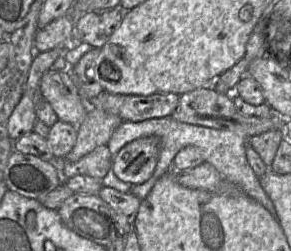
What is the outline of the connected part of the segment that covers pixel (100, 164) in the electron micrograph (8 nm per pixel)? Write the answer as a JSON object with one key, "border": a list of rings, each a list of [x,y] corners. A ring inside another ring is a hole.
{"border":[[[107,145],[96,147],[76,162],[55,160],[64,179],[76,175],[87,175],[102,179],[111,168],[111,153]]]}

